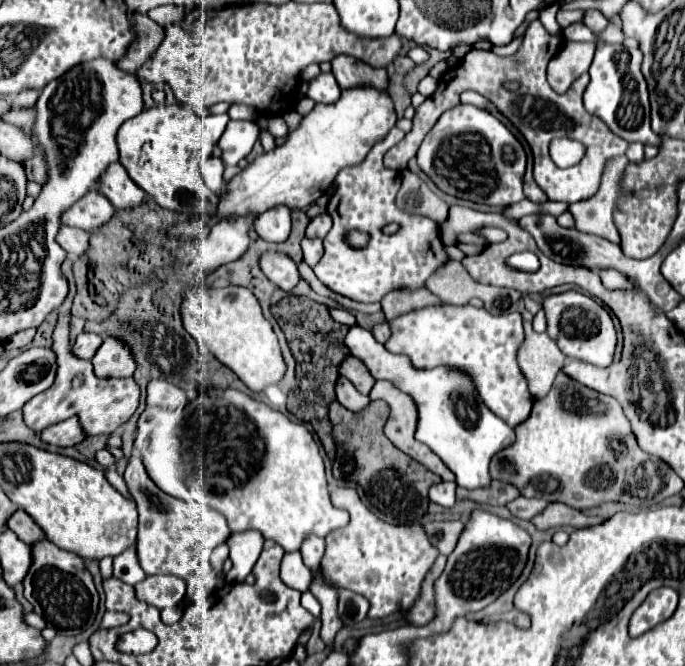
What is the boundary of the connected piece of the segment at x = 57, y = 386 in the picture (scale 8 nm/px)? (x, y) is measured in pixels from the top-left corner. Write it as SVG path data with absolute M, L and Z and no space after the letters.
M59 315L53 331L51 349L57 353L57 377L55 383L37 397L29 399L23 405L23 421L29 429L41 431L47 425L65 421L69 417L77 417L85 435L109 435L117 431L137 409L139 405L139 385L133 377L127 379L97 379L93 373L91 361L77 359L71 353L69 343L69 323L71 315Z

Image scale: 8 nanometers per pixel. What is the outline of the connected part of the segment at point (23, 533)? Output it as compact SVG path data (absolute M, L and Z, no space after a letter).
M17 509L17 511L9 517L9 521L7 521L5 525L7 525L23 543L27 543L27 545L33 545L33 543L45 539L41 527L37 527L37 523L35 523L23 509Z

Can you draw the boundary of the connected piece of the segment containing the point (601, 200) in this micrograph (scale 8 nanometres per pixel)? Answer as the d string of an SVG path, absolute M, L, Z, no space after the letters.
M625 155L613 157L609 165L605 165L605 173L601 175L601 189L591 199L573 203L569 211L575 217L575 227L581 229L581 233L593 233L599 237L605 237L607 241L619 243L619 233L613 225L613 209L617 203L617 197L621 195L621 175L629 159Z

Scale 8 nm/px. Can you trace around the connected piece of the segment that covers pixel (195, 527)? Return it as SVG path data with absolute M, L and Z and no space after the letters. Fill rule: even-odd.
M131 455L125 469L127 489L137 503L139 511L139 565L147 575L175 575L187 583L187 601L191 605L205 603L211 593L221 589L225 583L213 573L211 553L217 545L225 543L229 537L229 529L225 517L215 513L215 509L193 509L185 501L177 501L169 497L157 485L153 485L151 477L145 473L139 455ZM209 519L221 519L221 523L211 523Z

